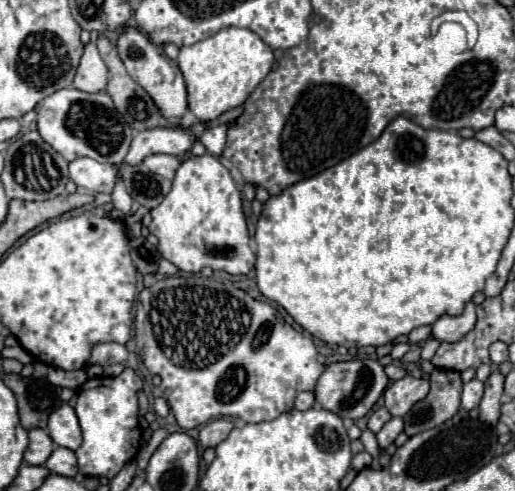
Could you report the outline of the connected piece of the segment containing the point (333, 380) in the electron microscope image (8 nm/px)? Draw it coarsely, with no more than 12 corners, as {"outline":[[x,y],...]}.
{"outline":[[372,359],[332,363],[316,401],[356,421],[390,379]]}

